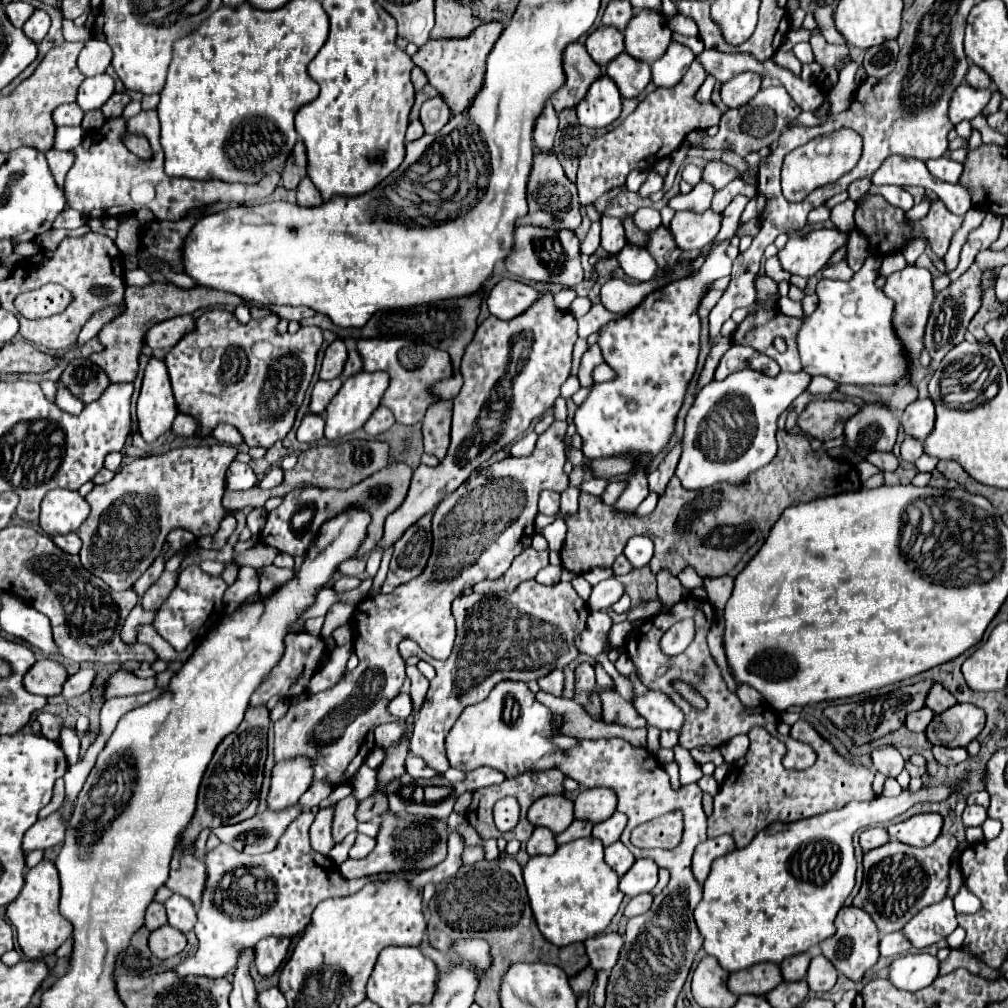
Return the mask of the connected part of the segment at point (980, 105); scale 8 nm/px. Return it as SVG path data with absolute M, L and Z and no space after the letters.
M962 84L954 90L950 106L948 106L948 118L952 124L958 124L962 120L972 120L976 114L984 110L984 106L990 100L990 88L978 90L968 84Z

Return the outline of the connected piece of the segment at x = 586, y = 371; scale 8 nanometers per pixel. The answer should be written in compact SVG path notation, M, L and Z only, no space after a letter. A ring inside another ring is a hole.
M592 344L586 354L582 356L582 364L580 364L580 370L578 370L578 378L580 378L580 386L590 386L592 382L592 372L598 364L602 364L604 358L602 358L602 350L598 344Z

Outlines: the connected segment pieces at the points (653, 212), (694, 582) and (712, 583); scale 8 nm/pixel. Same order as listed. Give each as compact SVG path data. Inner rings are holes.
M638 208L632 214L632 218L634 218L634 224L644 232L650 232L650 230L656 230L658 226L662 226L660 212L656 208Z
M687 566L684 570L682 570L678 578L681 584L688 588L688 590L692 590L692 586L696 588L696 586L702 586L702 578L698 576L698 574L694 574L694 568L691 566Z
M718 576L718 578L704 580L704 588L708 590L708 600L714 608L724 608L726 600L732 594L732 586L734 586L734 578L730 576Z

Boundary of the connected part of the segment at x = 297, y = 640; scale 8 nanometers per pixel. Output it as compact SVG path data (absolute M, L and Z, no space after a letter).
M294 632L286 636L286 654L282 656L282 662L270 672L270 676L266 676L266 682L262 682L262 686L252 694L250 698L250 706L262 706L266 704L272 696L282 696L282 698L294 698L294 696L302 696L308 688L308 682L312 678L312 674L316 672L316 668L322 664L322 656L326 654L324 648L324 640L322 636L312 636L308 632Z

